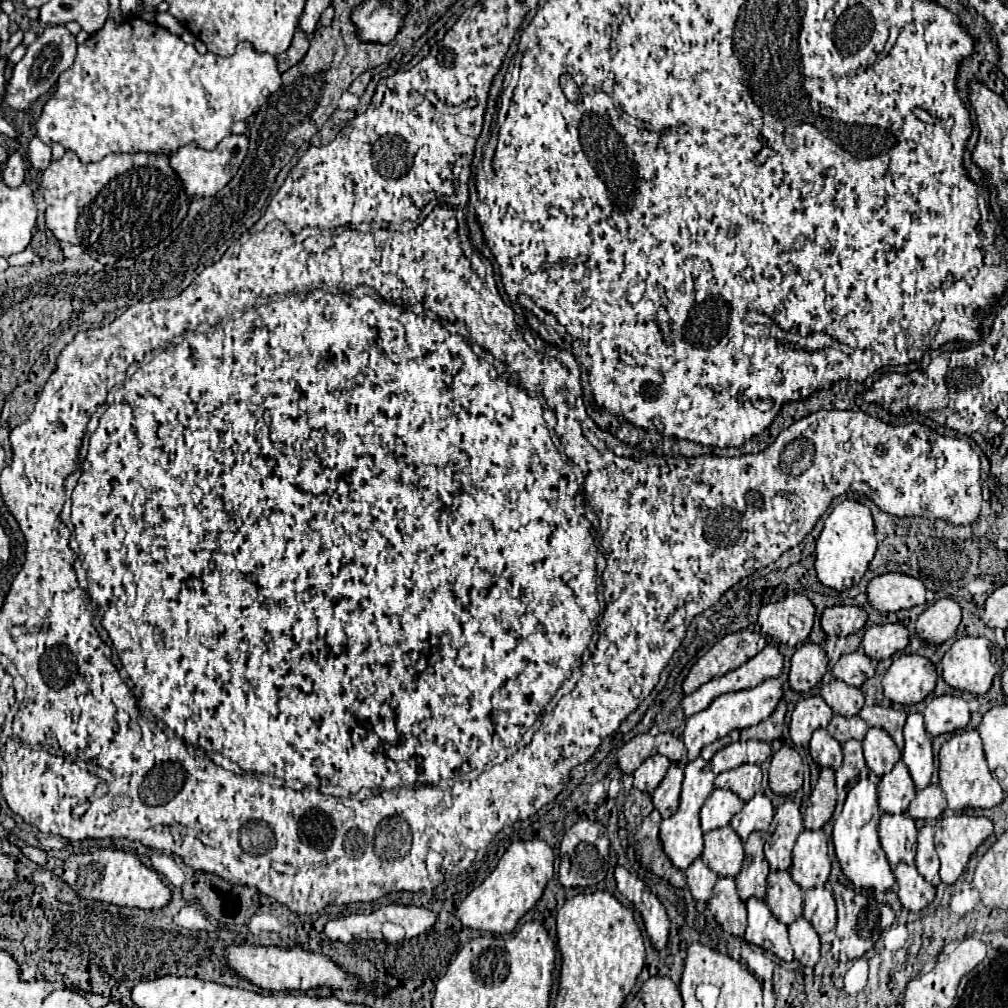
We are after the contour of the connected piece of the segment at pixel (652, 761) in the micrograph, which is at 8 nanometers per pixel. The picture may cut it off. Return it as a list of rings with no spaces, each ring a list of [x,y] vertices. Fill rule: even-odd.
[[[652,755],[648,757],[632,775],[634,775],[634,787],[646,793],[654,793],[658,783],[664,779],[666,769],[670,767],[670,761],[664,755]]]

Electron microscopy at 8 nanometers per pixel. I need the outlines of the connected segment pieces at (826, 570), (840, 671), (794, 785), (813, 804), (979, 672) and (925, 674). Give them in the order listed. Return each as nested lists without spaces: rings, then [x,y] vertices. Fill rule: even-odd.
[[[842,501],[824,521],[824,529],[816,541],[816,575],[822,585],[832,587],[836,591],[844,591],[850,585],[860,583],[868,569],[868,563],[874,559],[874,553],[876,531],[870,509],[858,501]]]
[[[862,649],[842,655],[832,669],[836,679],[842,679],[844,683],[854,687],[860,687],[866,679],[874,677],[874,671],[876,671],[874,661]]]
[[[784,745],[774,753],[768,773],[770,773],[770,789],[776,795],[790,795],[802,787],[804,765],[800,755],[792,747]]]
[[[824,767],[812,789],[808,807],[804,811],[806,829],[822,829],[822,825],[832,817],[836,807],[835,772],[832,767]]]
[[[960,637],[942,657],[944,681],[968,693],[986,693],[998,669],[992,663],[990,643],[984,637]]]
[[[900,655],[882,679],[884,697],[900,705],[920,703],[934,691],[936,677],[936,667],[930,659],[922,655]]]

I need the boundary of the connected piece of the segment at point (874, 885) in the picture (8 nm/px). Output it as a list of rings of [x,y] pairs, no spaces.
[[[860,777],[860,781],[848,791],[846,803],[842,813],[834,821],[832,841],[836,849],[836,857],[840,861],[840,867],[844,875],[856,885],[864,889],[876,889],[884,891],[894,885],[894,873],[888,865],[888,859],[880,847],[878,839],[878,821],[880,821],[880,807],[878,807],[878,791],[876,783],[870,781],[870,777]]]

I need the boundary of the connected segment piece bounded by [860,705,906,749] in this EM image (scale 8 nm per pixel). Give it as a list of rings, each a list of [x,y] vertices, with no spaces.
[[[872,705],[872,707],[864,707],[860,711],[860,717],[870,727],[884,729],[894,739],[894,743],[902,749],[902,745],[904,745],[902,727],[904,727],[904,721],[906,721],[906,711],[904,709],[892,709],[892,707],[884,707],[884,705]]]

